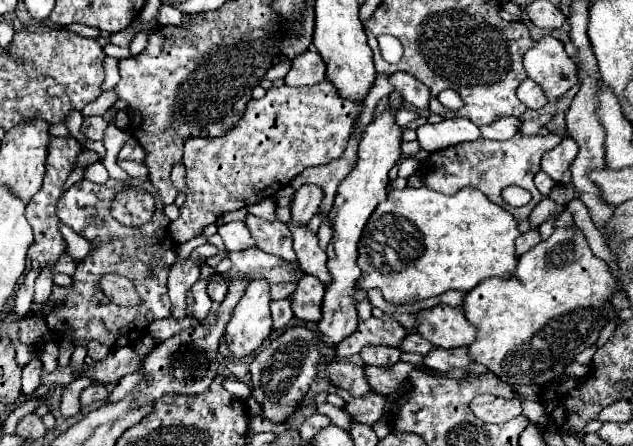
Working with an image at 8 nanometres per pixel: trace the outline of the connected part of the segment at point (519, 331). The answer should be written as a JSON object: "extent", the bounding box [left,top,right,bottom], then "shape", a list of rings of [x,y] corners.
{"extent":[463,228,617,386],"shape":[[[555,228],[553,236],[519,258],[517,270],[509,280],[489,278],[473,288],[463,300],[465,318],[477,328],[475,340],[469,346],[473,362],[487,366],[509,386],[543,386],[563,374],[563,370],[581,354],[587,346],[597,342],[603,326],[613,318],[611,296],[617,280],[609,272],[607,264],[591,252],[583,232],[573,228]]]}

